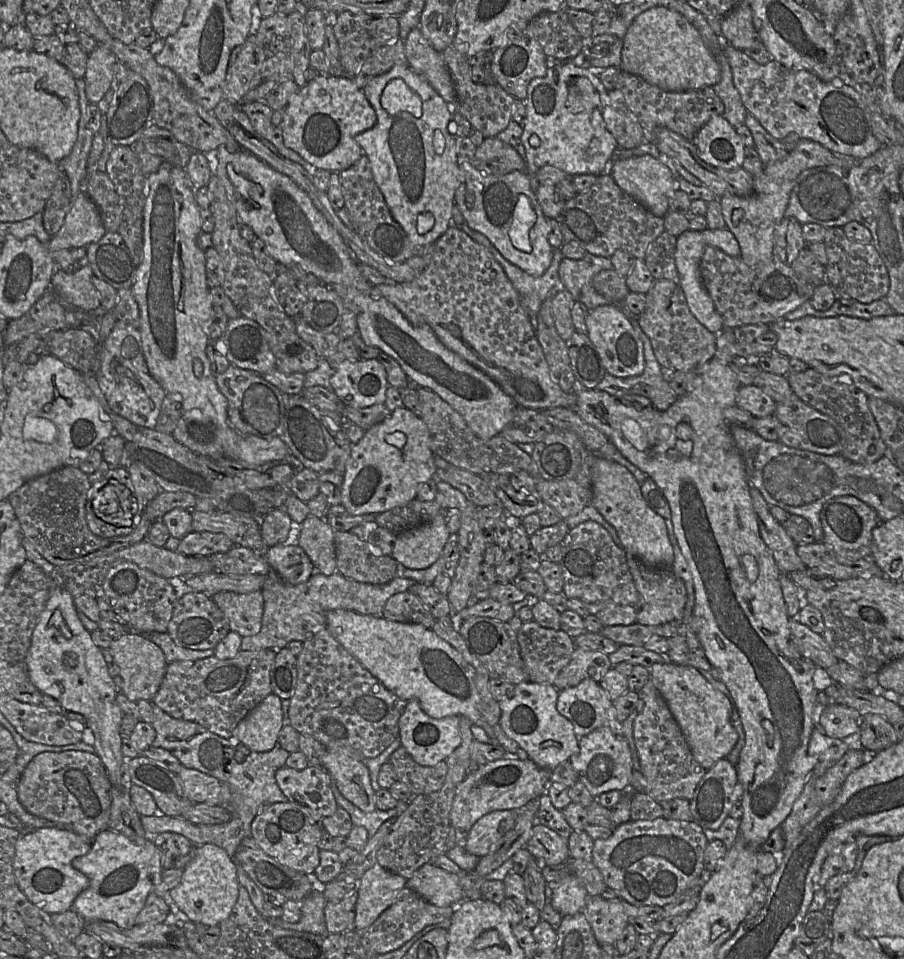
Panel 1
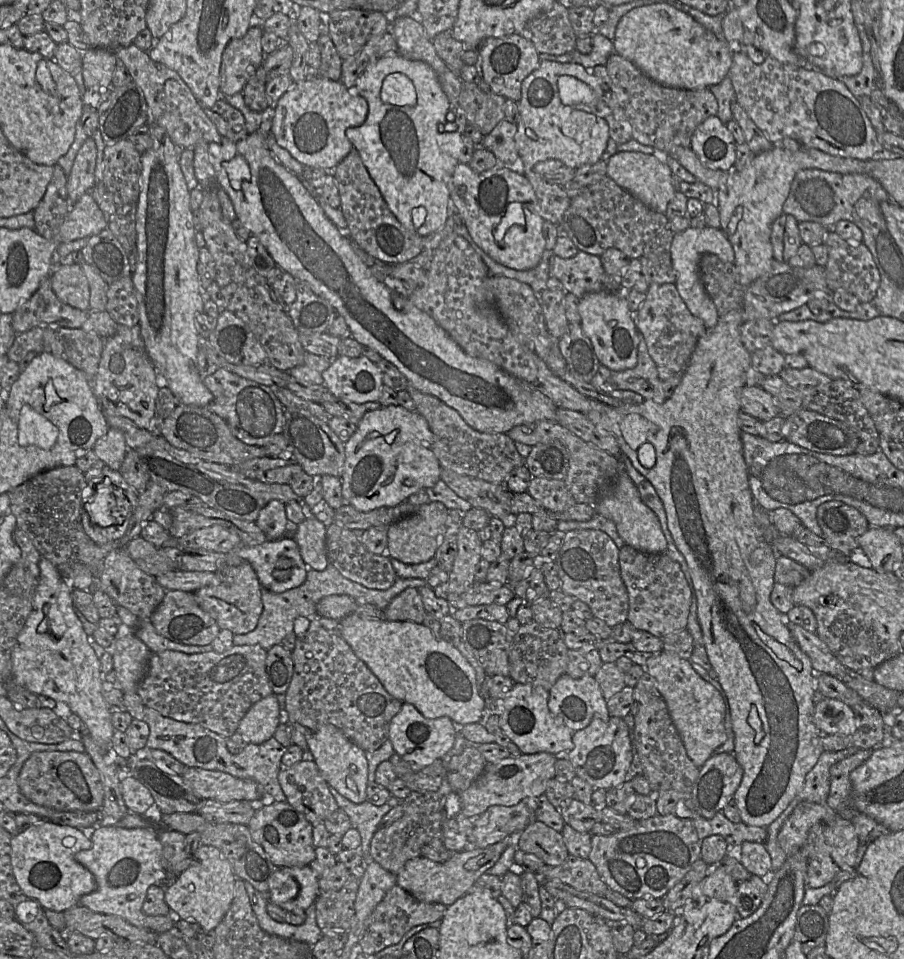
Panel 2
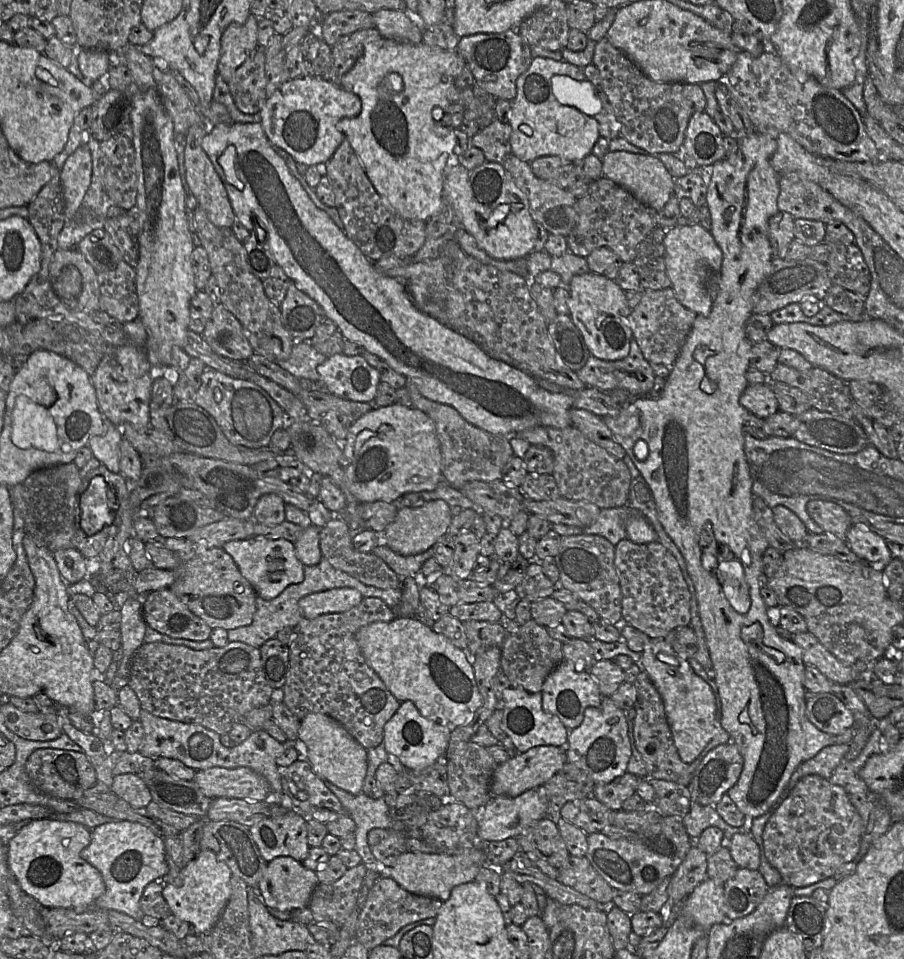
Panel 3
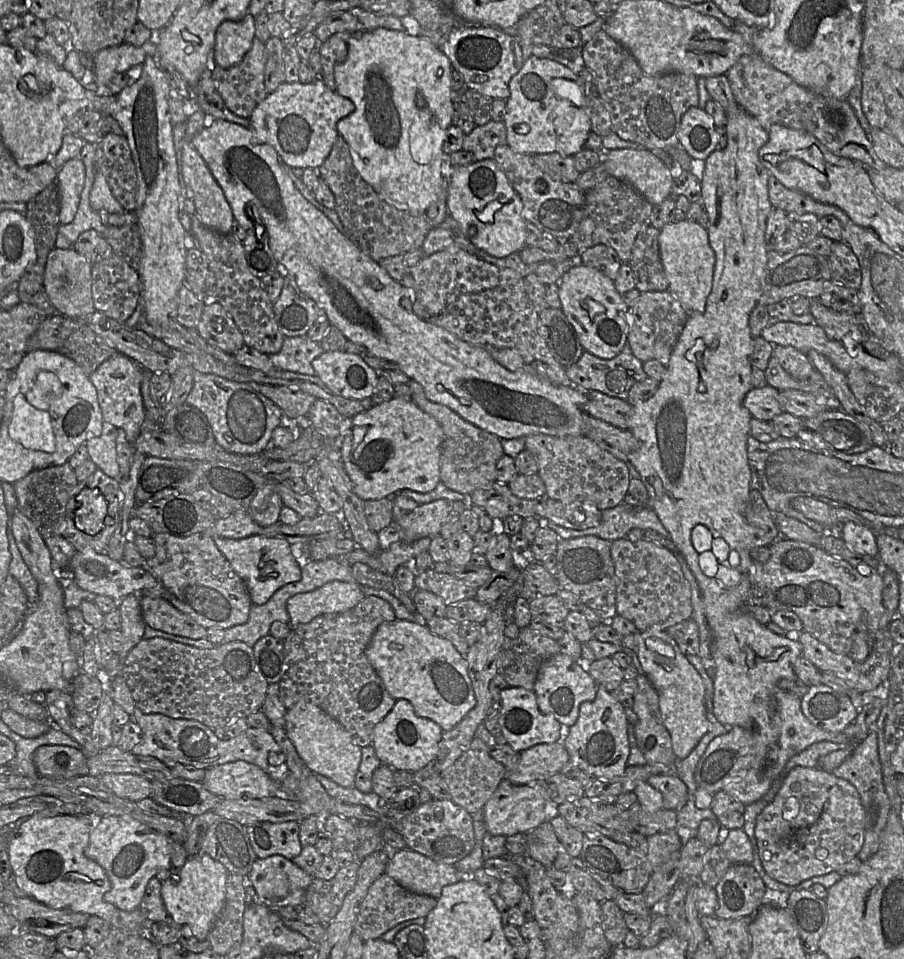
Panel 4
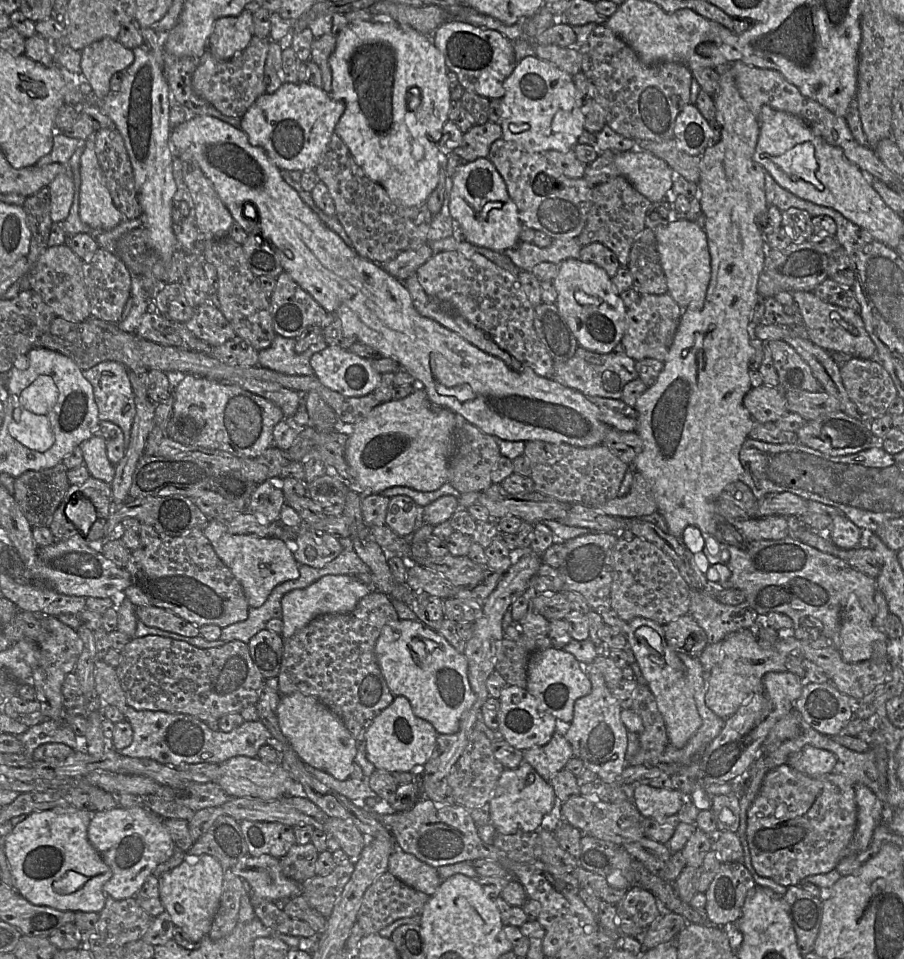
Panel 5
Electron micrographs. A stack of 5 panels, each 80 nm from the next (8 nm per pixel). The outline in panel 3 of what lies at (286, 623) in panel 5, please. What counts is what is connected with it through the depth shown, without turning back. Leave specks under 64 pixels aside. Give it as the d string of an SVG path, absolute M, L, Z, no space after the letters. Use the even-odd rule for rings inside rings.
M341 587L312 593L299 600L304 618L314 619L327 613L345 612L361 603L363 595L354 588Z

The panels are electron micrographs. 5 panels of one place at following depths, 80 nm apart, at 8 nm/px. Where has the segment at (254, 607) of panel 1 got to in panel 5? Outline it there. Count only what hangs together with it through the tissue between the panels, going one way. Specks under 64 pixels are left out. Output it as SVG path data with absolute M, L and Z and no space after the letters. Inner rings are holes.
M142 524L139 537L141 547L131 552L130 560L125 567L130 574L130 585L123 592L136 607L154 606L166 609L198 628L205 625L225 628L247 619L250 607L243 588L217 556L203 530L193 528L183 535L169 536L158 532L151 525Z

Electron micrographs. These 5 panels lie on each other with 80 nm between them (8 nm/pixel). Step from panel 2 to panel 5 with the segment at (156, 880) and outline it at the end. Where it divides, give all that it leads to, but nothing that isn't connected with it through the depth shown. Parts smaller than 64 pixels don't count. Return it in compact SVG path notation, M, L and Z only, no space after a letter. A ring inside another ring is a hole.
M116 807L94 814L88 827L88 840L112 871L111 878L103 886L105 896L118 900L134 897L154 869L173 855L175 845L163 820L164 818L142 807Z

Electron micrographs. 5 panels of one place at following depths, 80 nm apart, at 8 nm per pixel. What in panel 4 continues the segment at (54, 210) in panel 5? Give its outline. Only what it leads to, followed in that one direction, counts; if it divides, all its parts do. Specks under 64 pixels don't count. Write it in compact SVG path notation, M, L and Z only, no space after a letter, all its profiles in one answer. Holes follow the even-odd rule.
M79 157L66 161L58 170L56 183L60 224L68 224L74 219L85 184L85 176L85 165Z

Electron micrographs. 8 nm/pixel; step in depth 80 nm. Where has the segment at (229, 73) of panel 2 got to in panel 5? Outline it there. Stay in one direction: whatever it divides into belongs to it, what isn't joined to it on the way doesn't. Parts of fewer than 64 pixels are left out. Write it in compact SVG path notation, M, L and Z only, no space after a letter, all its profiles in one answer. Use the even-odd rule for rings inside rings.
M244 9L237 16L225 16L215 21L208 50L217 59L229 60L248 46L253 35L253 13Z

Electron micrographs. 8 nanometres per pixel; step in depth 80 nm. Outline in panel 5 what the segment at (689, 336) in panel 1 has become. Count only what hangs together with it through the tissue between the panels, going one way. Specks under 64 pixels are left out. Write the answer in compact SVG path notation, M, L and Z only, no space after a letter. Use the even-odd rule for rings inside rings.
M669 293L641 295L637 303L628 308L626 330L621 345L635 361L652 358L664 362L679 327L683 308Z

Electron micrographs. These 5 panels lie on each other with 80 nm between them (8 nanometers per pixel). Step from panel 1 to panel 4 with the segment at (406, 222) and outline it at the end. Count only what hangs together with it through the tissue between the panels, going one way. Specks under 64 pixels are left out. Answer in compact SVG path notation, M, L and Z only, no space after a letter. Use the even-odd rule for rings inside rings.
M376 28L374 30L363 30L354 32L348 39L348 54L344 62L338 63L334 68L334 76L336 89L335 91L350 99L354 105L354 111L340 119L337 123L337 131L348 144L355 167L362 176L362 178L375 190L381 199L387 203L398 207L401 210L410 212L413 215L420 215L426 213L427 209L438 200L442 191L442 177L443 176L443 145L447 136L447 129L452 125L453 103L455 101L462 101L461 98L455 96L452 89L452 71L453 67L449 58L443 51L435 46L428 39L420 35L411 35L405 31L392 30L387 28Z

